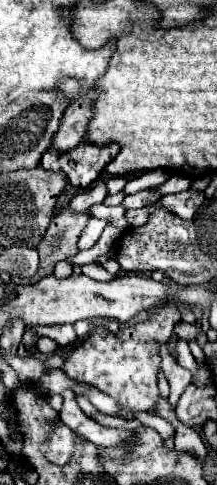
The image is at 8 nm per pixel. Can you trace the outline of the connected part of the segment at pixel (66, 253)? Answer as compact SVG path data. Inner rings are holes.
M63 208L57 216L53 216L51 226L47 228L43 240L37 246L41 266L39 272L31 278L31 282L39 282L43 276L51 274L55 264L63 258L75 256L79 252L77 240L87 226L87 220L91 216L91 210L75 212L73 208Z

